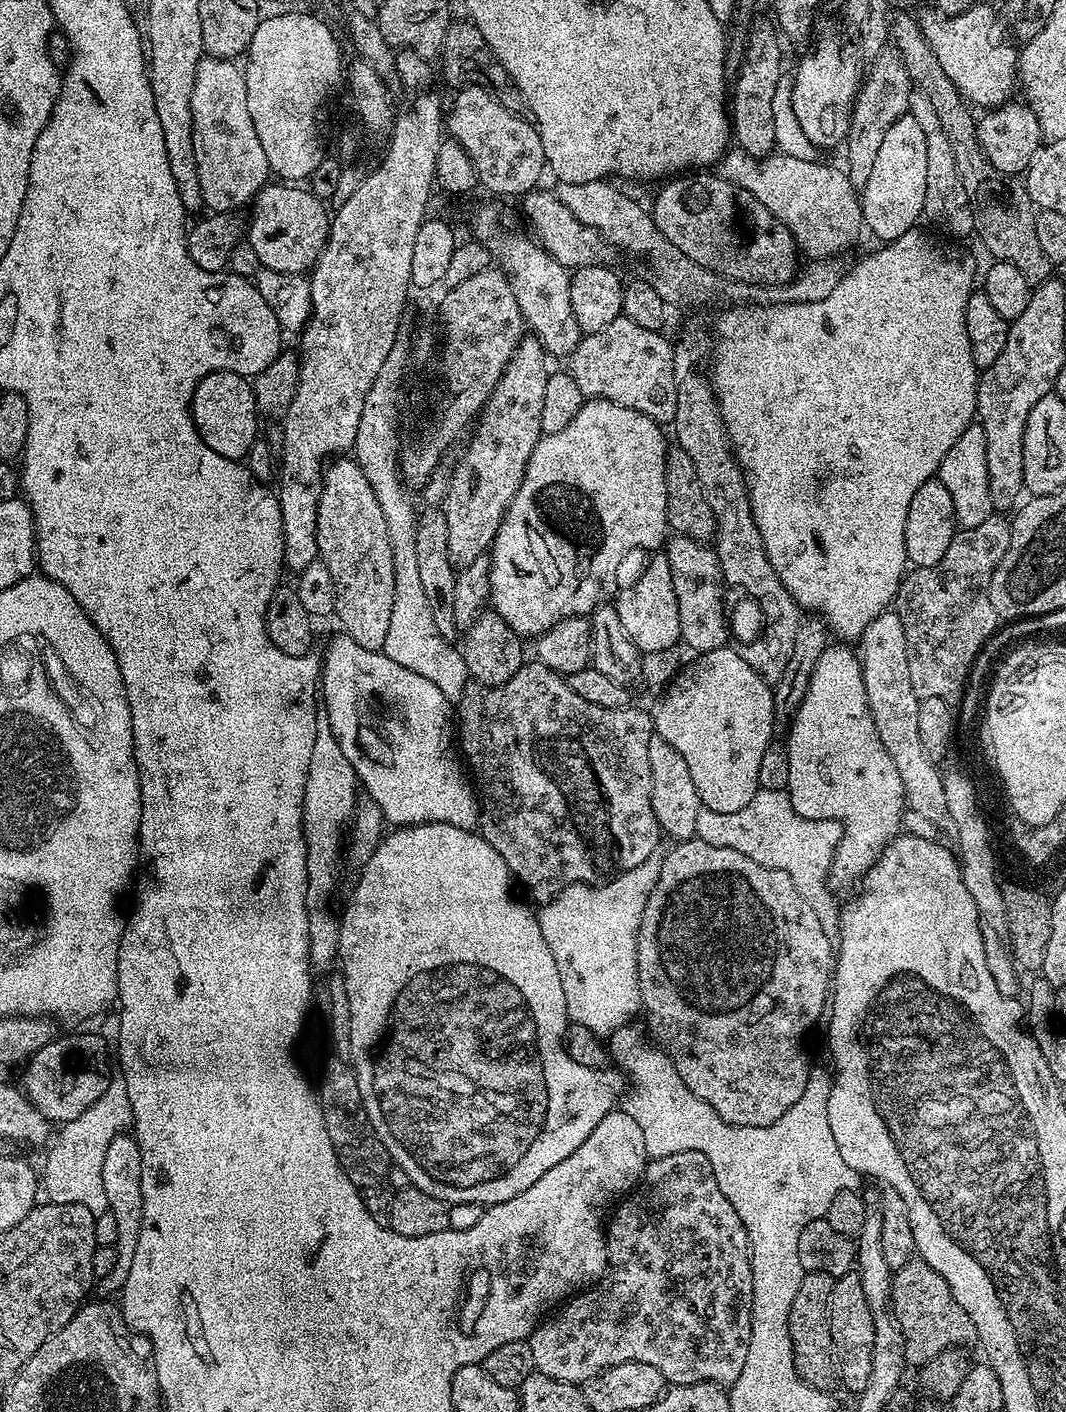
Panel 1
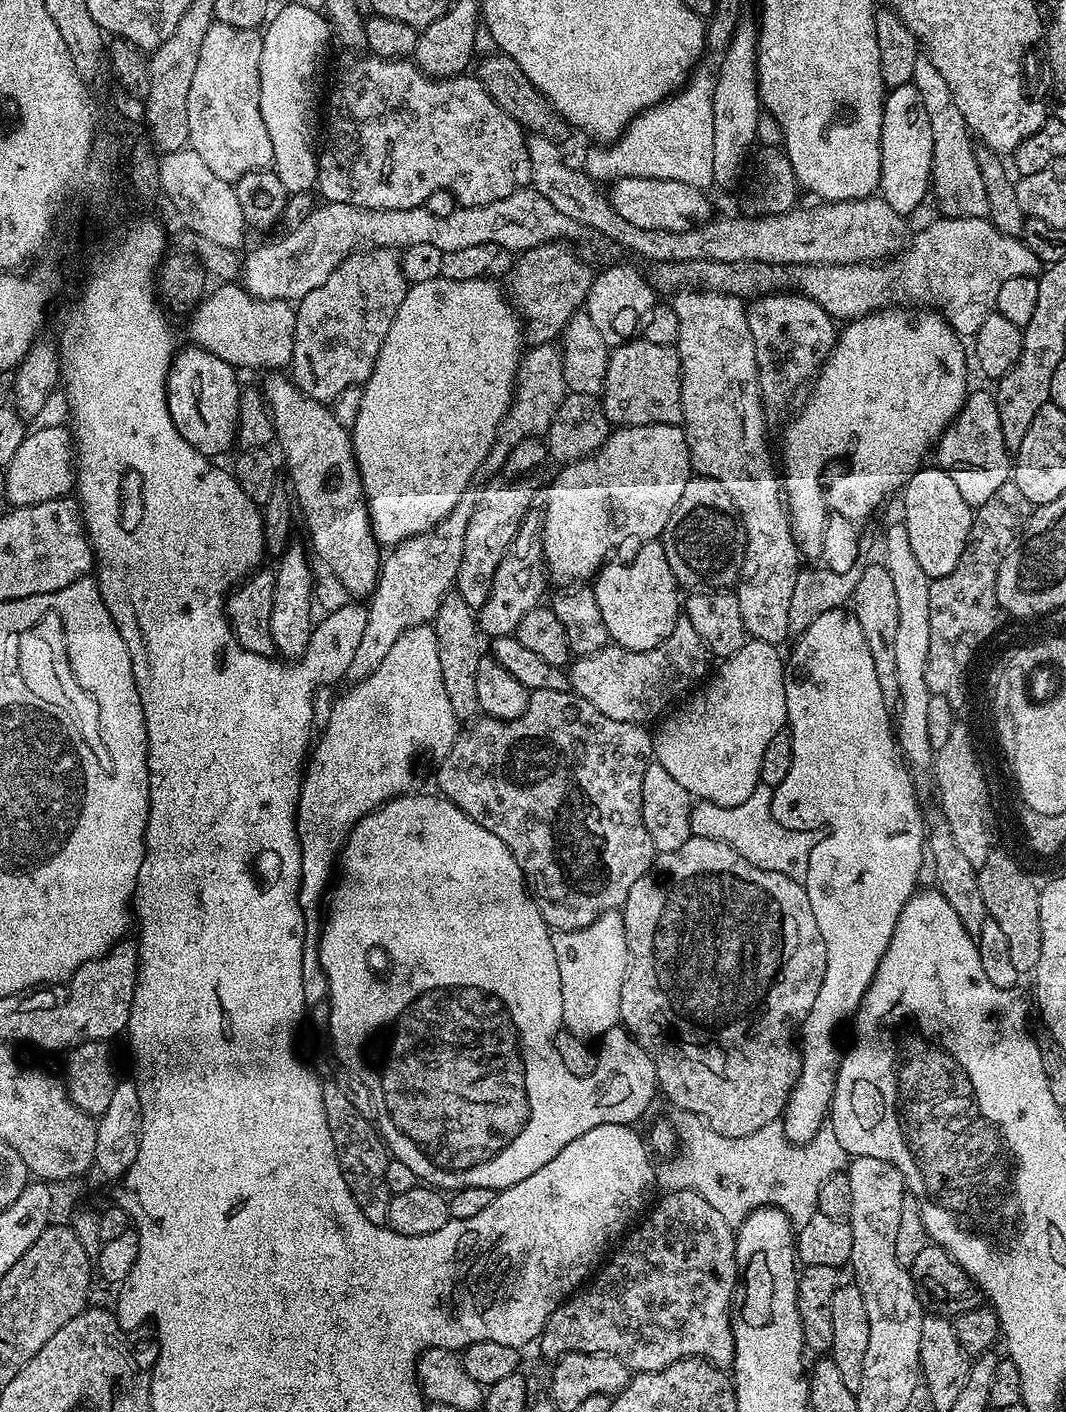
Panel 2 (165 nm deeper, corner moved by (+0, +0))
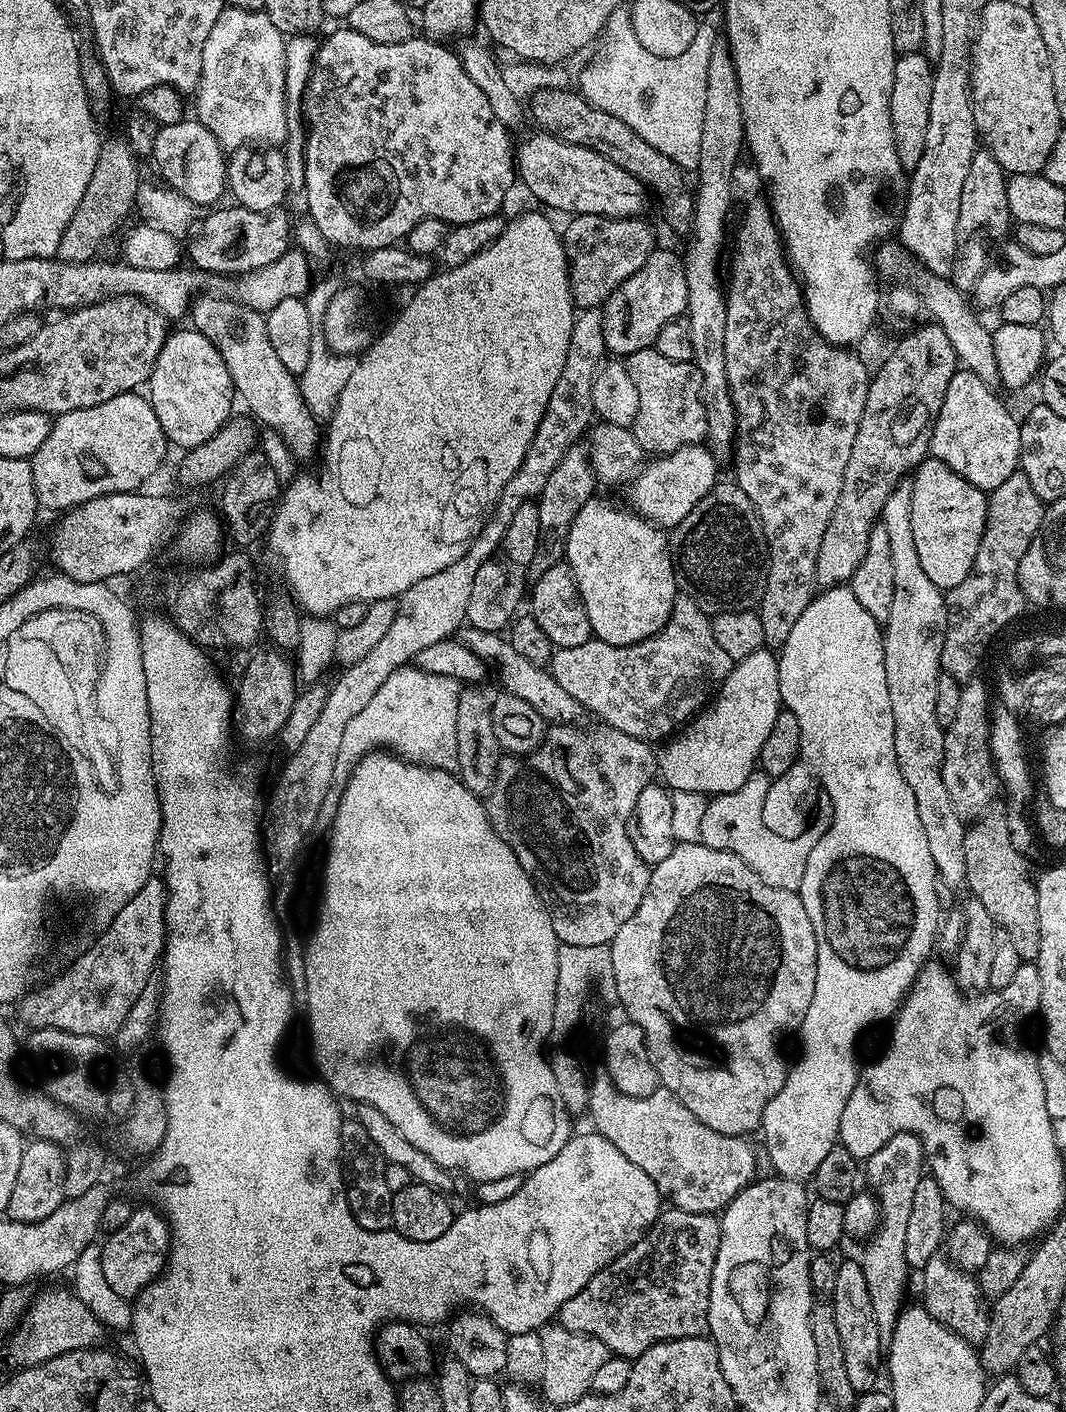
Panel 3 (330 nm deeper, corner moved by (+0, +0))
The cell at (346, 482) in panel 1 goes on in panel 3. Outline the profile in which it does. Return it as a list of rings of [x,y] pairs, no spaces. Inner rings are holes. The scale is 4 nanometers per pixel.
[[[200,294],[190,305],[191,327],[201,332],[222,354],[230,370],[233,389],[244,399],[249,413],[264,428],[273,428],[286,442],[297,461],[317,455],[322,444],[322,428],[316,415],[306,406],[297,373],[282,366],[278,350],[268,333],[265,313],[219,294]]]

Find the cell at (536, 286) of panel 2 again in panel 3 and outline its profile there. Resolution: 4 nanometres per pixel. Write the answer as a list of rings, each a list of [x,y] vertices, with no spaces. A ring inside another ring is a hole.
[[[573,215],[562,239],[568,255],[568,281],[572,287],[572,303],[577,309],[600,308],[604,301],[630,274],[642,270],[646,258],[658,241],[644,218],[634,216]]]

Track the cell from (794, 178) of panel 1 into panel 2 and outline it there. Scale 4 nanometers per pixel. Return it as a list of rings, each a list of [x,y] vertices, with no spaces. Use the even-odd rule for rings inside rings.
[[[702,68],[695,69],[684,87],[677,93],[635,116],[617,141],[607,146],[590,144],[584,154],[583,171],[597,182],[611,182],[622,177],[660,178],[663,181],[683,182],[701,190],[710,188],[714,183],[712,172],[714,83],[715,79],[710,72],[708,74]]]

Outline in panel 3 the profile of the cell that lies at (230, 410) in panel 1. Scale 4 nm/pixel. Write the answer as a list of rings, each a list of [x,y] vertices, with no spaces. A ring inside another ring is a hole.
[[[188,326],[181,332],[173,331],[166,338],[152,367],[146,396],[152,402],[154,414],[158,414],[158,422],[162,422],[169,445],[176,447],[177,444],[180,450],[202,446],[202,442],[214,438],[234,412],[232,379],[230,370],[226,370],[226,362],[222,362],[222,354],[218,354],[201,332]]]

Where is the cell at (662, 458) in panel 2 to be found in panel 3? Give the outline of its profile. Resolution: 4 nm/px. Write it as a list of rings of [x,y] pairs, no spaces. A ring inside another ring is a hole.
[[[703,443],[687,444],[667,454],[657,455],[643,465],[632,477],[628,488],[627,503],[641,516],[651,520],[653,524],[665,529],[675,528],[702,498],[718,482],[716,476],[717,457]]]

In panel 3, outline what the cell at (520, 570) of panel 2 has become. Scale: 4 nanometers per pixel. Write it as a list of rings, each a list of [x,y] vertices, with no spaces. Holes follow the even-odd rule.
[[[583,443],[573,444],[570,450],[554,466],[554,471],[546,481],[546,486],[541,490],[538,497],[540,510],[540,544],[536,547],[536,557],[530,569],[533,577],[538,577],[550,566],[561,563],[564,560],[564,543],[570,532],[570,526],[578,514],[578,510],[593,499],[592,492],[598,485],[598,477],[592,471],[592,464],[588,461],[588,449]]]

